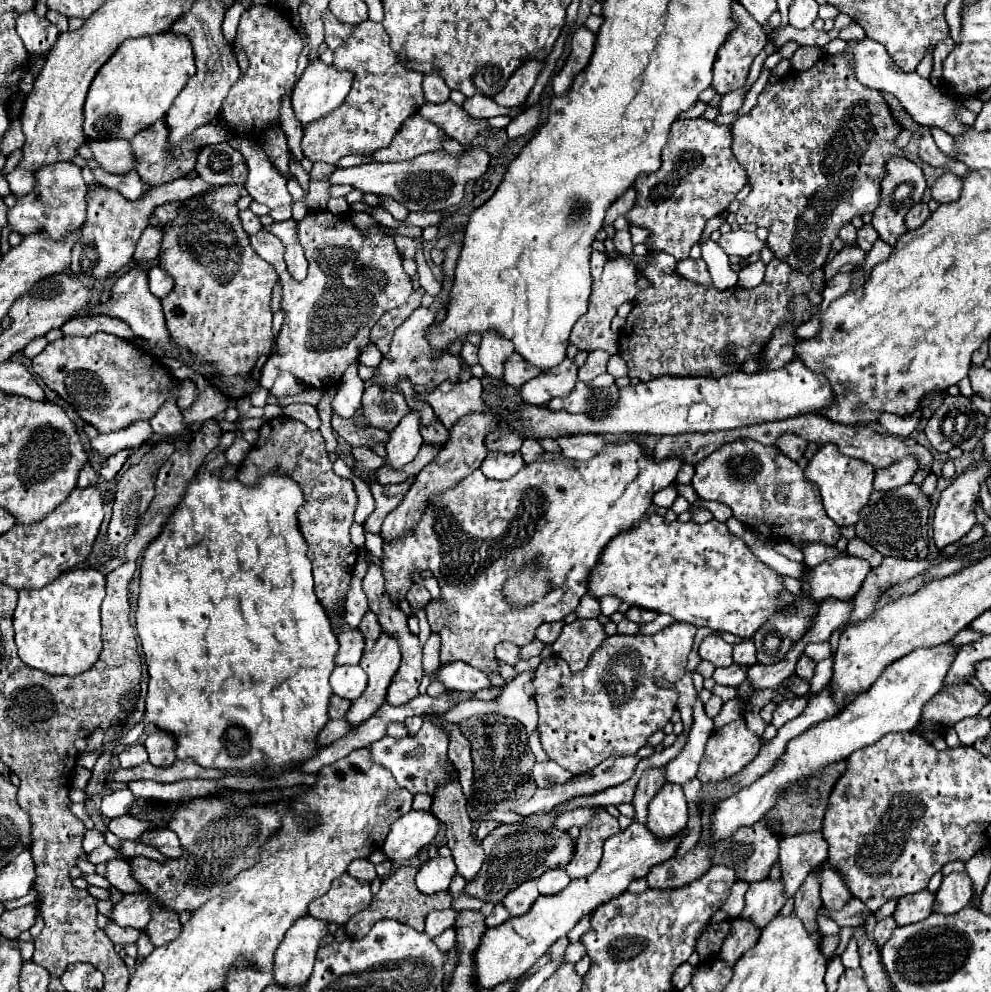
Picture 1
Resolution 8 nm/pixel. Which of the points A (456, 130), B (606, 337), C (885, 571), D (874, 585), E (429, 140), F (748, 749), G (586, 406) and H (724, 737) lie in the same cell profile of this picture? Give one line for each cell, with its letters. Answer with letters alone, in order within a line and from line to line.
A
B
C D
E
F H
G

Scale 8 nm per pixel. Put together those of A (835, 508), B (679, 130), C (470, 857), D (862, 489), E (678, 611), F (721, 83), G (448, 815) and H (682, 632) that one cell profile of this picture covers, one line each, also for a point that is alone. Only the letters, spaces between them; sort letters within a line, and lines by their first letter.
A D
B
C G
E
F
H

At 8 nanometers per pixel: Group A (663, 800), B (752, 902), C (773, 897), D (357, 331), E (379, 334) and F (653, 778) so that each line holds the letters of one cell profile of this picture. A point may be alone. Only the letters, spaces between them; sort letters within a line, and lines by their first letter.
A
B C
D
E
F

